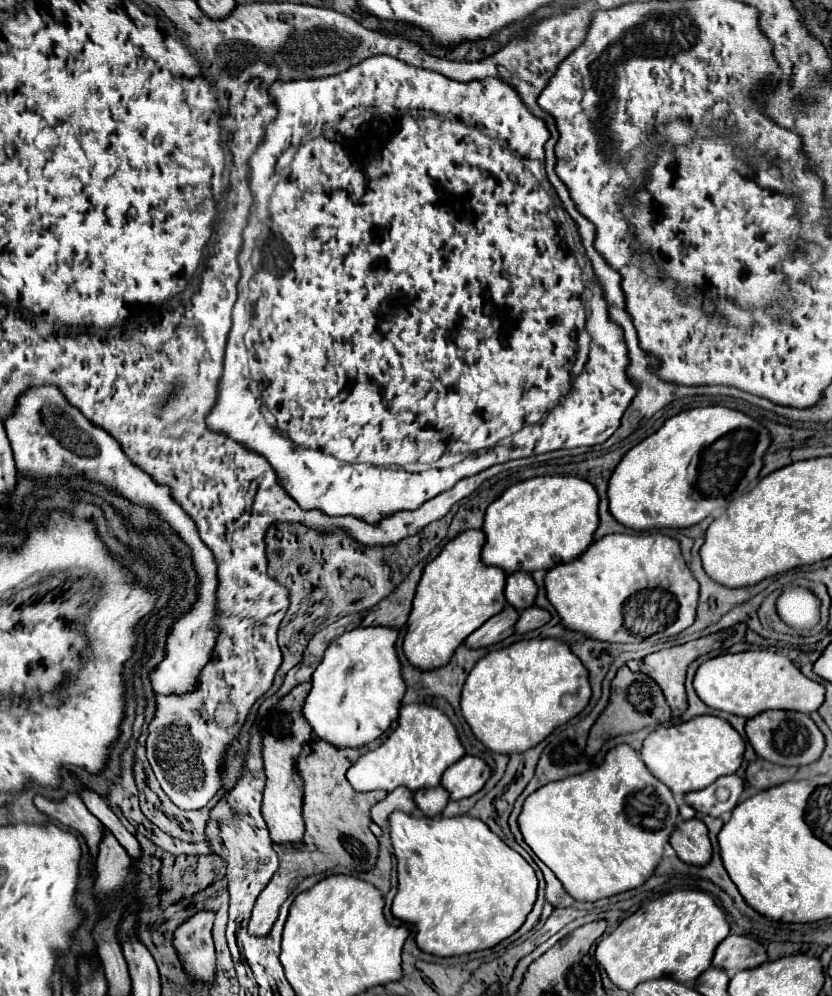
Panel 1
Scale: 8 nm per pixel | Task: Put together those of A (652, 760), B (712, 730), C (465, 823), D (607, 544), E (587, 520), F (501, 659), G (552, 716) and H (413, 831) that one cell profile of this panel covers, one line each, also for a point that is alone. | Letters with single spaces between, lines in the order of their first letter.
A B
C H
D
E
F G

